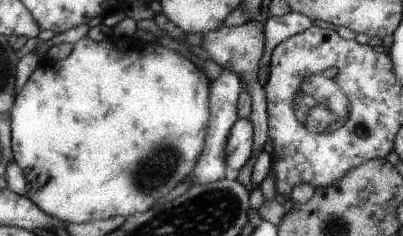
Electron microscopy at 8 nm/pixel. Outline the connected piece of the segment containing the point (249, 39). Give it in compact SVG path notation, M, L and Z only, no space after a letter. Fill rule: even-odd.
M262 18L259 20L247 20L241 25L225 27L219 26L217 29L210 32L201 33L205 40L203 46L208 53L208 57L215 63L219 64L225 70L231 70L238 75L240 83L247 90L251 96L250 114L248 119L253 126L252 139L252 155L255 161L257 155L263 149L263 143L267 141L267 116L266 116L266 95L264 94L264 87L259 84L257 80L257 73L259 73L259 59L263 53L263 22Z

